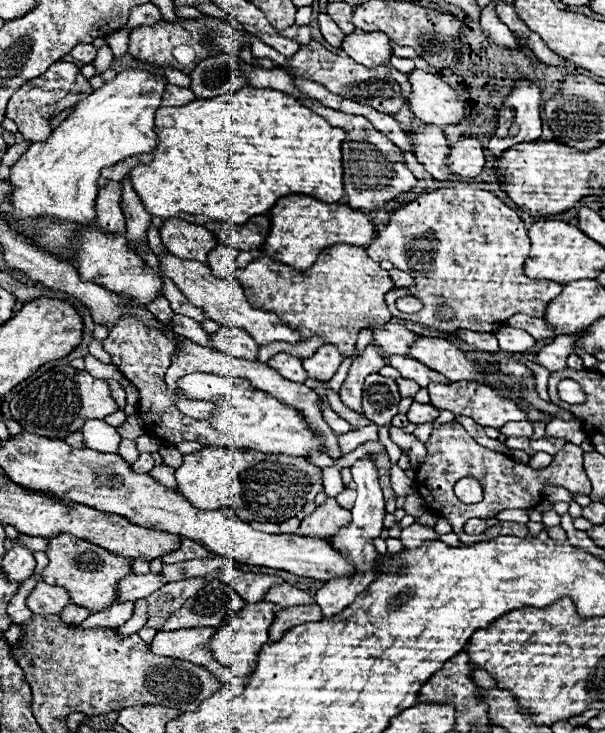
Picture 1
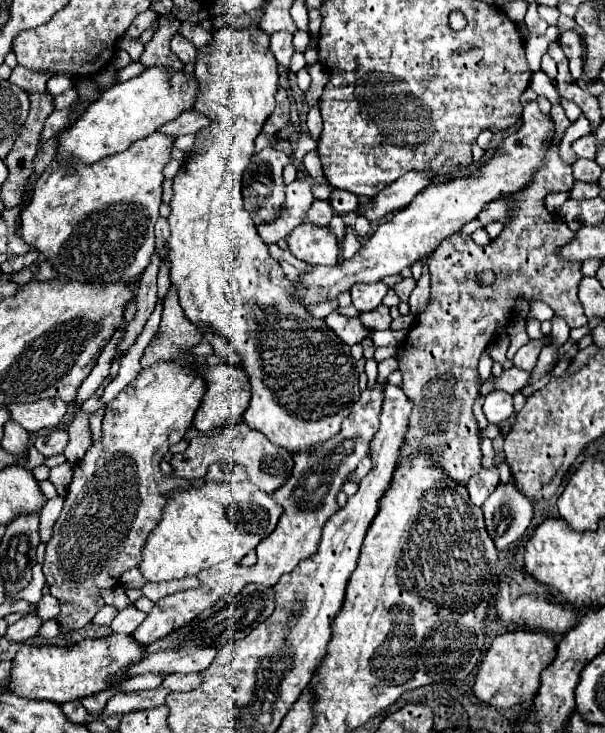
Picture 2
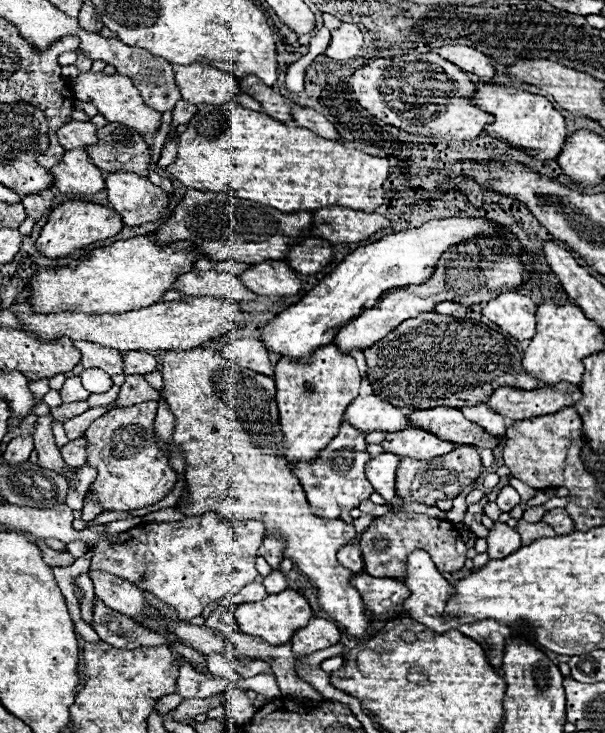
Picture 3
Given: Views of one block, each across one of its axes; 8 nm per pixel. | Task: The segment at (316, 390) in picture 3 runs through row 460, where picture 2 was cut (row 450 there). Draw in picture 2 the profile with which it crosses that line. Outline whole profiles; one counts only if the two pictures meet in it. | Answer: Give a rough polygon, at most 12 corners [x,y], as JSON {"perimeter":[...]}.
{"perimeter":[[258,26],[198,48],[212,124],[174,178],[170,280],[296,454],[340,432],[356,360],[242,200],[278,62]]}

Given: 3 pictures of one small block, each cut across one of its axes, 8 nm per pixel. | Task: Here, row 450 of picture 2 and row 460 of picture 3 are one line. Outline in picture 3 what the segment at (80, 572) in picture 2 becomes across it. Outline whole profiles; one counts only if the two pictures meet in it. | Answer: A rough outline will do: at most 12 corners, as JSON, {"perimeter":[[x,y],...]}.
{"perimeter":[[158,402],[112,408],[88,430],[102,512],[172,492],[154,440]]}

